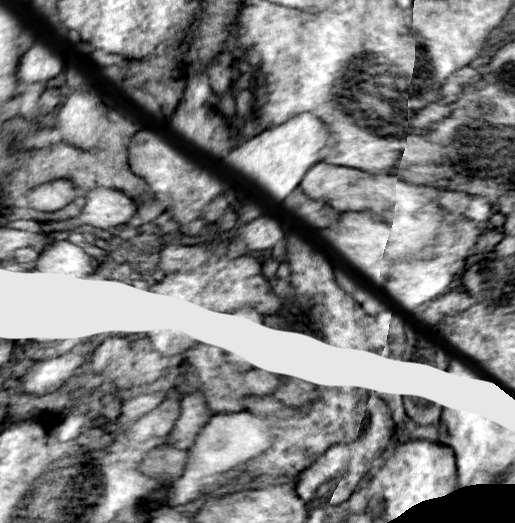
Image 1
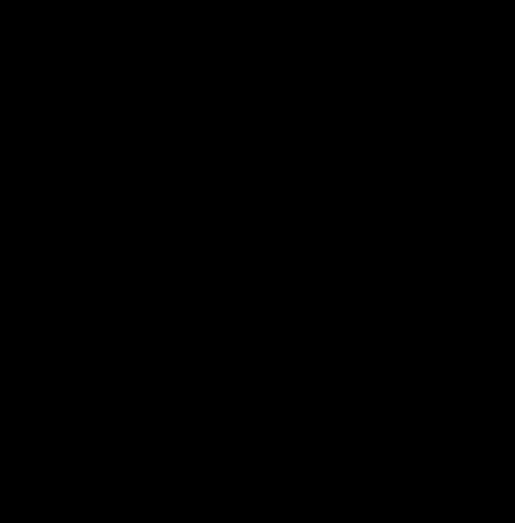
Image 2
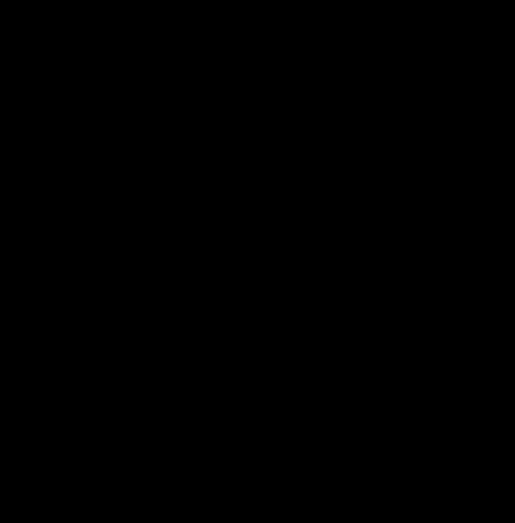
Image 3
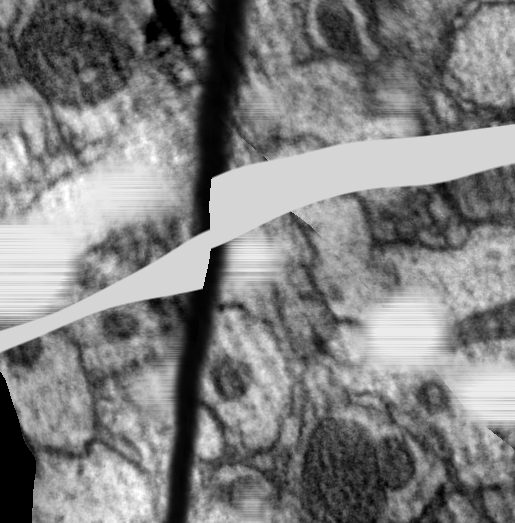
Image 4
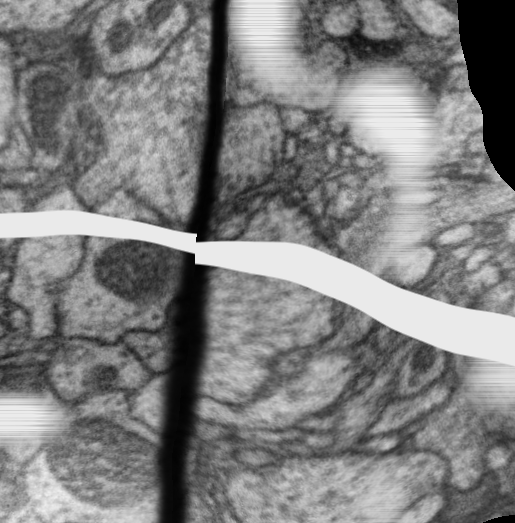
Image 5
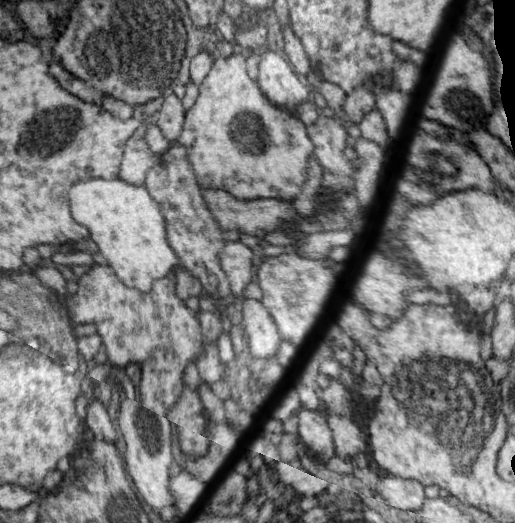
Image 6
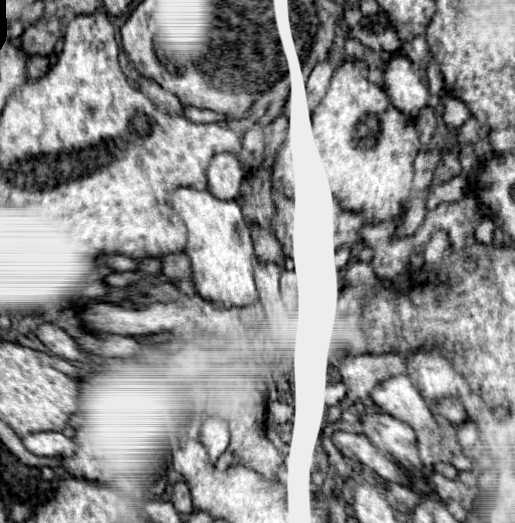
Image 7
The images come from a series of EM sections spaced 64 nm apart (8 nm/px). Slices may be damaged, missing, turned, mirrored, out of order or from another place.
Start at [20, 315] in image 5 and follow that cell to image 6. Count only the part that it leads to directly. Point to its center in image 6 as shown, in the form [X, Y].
[202, 64]

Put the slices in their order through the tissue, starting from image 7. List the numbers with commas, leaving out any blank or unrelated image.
7, 4, 6, 1, 5

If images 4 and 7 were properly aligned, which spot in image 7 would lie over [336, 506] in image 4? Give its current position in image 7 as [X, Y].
[261, 1]

